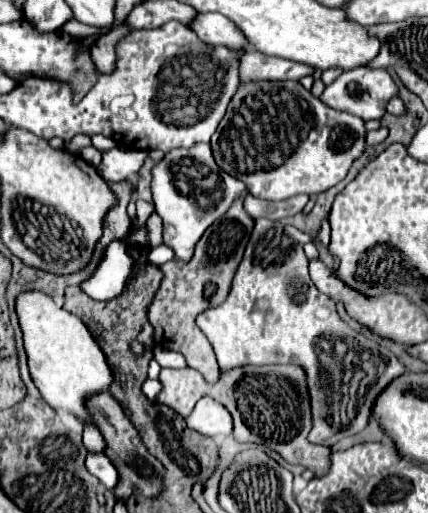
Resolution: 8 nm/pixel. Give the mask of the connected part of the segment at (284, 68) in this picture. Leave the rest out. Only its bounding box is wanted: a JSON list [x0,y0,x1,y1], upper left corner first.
[241,50,315,82]

